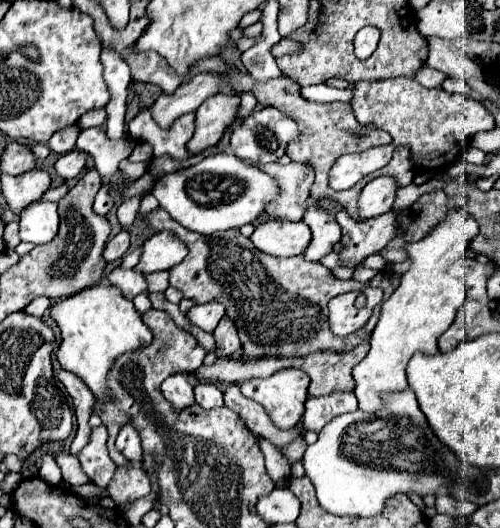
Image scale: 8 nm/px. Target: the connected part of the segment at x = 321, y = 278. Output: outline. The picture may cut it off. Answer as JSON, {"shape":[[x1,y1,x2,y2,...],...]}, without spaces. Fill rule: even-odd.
{"shape":[[161,208,149,212,145,220,153,233,173,230,187,244,189,254,185,256,185,260,181,264,177,264,175,268,169,268,169,284,173,288,181,290,183,298,195,300,197,304,221,302,225,306,225,316,237,328,237,334,239,334,239,340,243,346,241,358,245,358,245,360,247,358,255,360,255,358,263,358,263,356,301,358,301,356,307,356,313,352,327,352,327,350,329,352,349,352,357,344,361,344,363,340,369,338,373,324,365,324,359,332,349,334,349,336,335,336,329,330,329,322,327,322,327,302,337,294,362,290,366,286,379,286,385,290,385,296,391,296,391,292,399,286,399,274,391,274,391,270,381,270,373,280,363,284,354,280,333,278,331,270,327,270,323,264,307,262,307,260,303,260,303,256,275,258,275,256,263,254,239,230,225,230,225,232,217,232,211,236,195,234,195,232,189,232,187,228,183,228,179,222,171,220,171,216]]}

